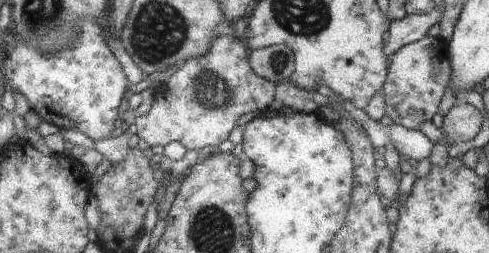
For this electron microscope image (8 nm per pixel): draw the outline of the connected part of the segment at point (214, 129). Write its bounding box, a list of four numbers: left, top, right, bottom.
[134,30,276,150]

